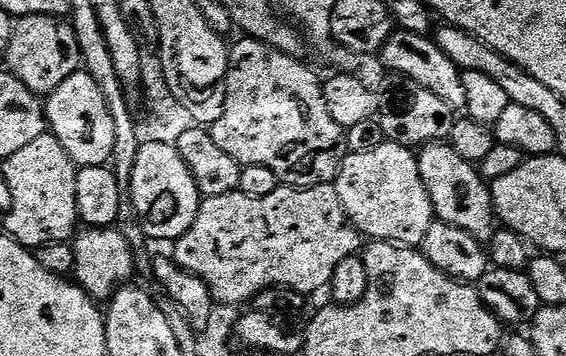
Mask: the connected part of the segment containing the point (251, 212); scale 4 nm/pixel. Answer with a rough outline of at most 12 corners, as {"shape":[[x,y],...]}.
{"shape":[[334,185],[203,198],[173,246],[220,303],[361,250]]}

